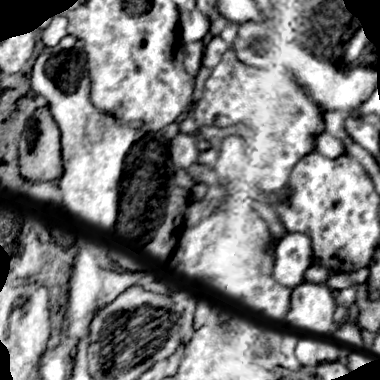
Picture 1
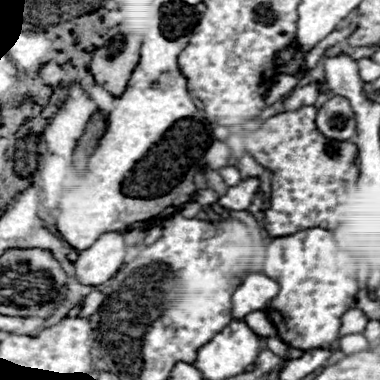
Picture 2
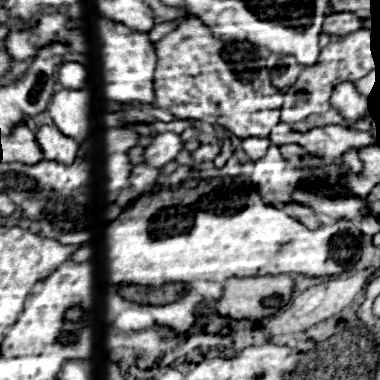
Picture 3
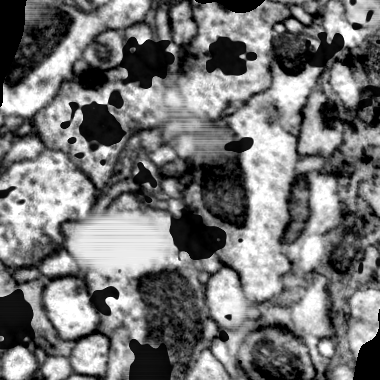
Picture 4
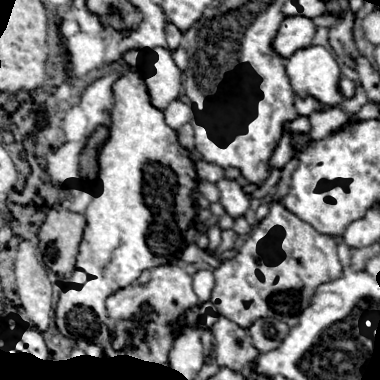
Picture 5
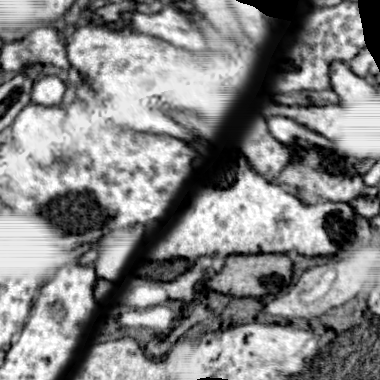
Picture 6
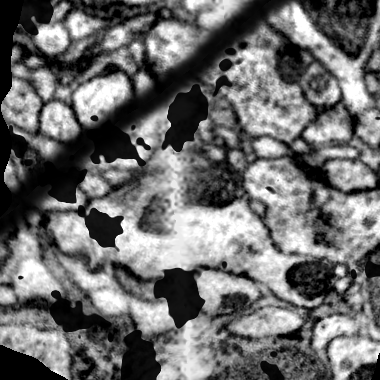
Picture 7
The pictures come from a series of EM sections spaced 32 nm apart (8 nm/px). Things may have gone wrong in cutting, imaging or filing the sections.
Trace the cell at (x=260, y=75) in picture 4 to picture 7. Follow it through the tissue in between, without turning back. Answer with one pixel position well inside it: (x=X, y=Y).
(x=308, y=217)

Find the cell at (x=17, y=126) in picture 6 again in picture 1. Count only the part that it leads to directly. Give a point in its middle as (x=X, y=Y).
(x=309, y=318)

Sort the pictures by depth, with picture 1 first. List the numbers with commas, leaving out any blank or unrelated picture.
1, 2, 4, 7, 5, 3, 6

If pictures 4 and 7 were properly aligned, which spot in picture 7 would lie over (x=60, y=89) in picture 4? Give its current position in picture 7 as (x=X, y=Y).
(x=280, y=31)

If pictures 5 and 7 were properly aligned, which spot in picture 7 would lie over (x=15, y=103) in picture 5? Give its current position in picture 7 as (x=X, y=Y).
(x=90, y=362)

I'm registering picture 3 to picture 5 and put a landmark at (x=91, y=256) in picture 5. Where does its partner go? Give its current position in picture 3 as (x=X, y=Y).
(x=269, y=262)

